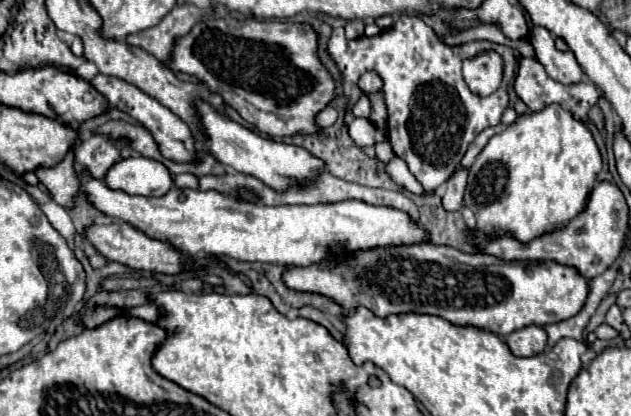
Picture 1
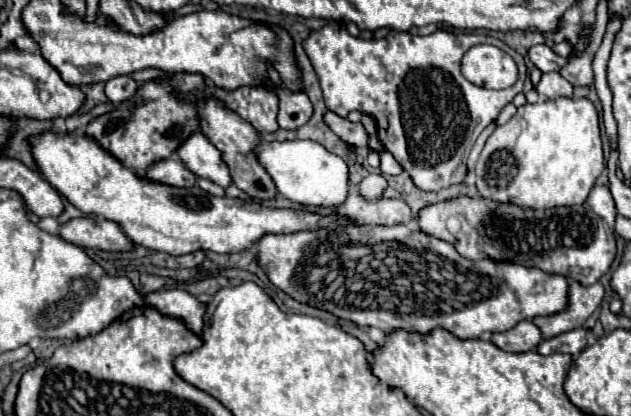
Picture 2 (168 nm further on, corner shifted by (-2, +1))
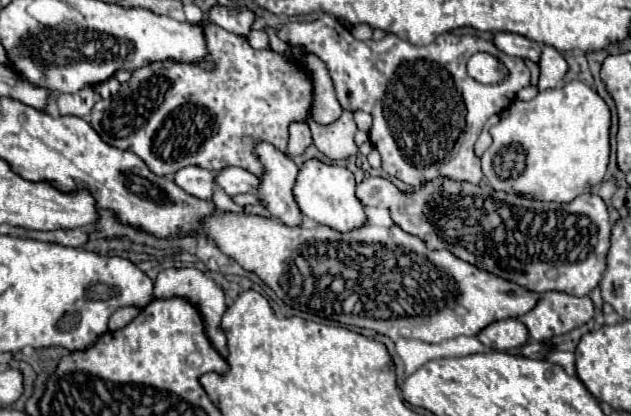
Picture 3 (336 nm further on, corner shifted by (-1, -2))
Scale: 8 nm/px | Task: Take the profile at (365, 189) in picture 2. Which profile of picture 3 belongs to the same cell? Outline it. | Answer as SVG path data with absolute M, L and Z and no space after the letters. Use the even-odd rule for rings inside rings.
M365 177L357 185L357 199L365 207L387 207L393 221L407 233L417 235L429 249L447 249L455 257L485 269L497 277L513 281L535 293L563 291L575 297L591 293L603 277L605 257L609 251L609 213L605 201L595 193L583 193L571 203L541 203L521 195L509 195L493 191L491 187L479 187L463 181L451 181L437 177L413 193L401 193L389 179Z

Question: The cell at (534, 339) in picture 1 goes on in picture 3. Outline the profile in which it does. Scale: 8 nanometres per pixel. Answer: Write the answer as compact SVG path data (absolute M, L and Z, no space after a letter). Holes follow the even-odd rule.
M505 319L505 321L495 321L489 327L485 327L477 339L485 345L485 349L497 349L497 351L509 351L509 349L519 349L529 341L529 331L521 321L517 319Z

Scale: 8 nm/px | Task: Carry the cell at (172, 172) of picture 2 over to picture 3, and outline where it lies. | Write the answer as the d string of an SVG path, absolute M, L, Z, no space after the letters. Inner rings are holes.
M185 167L185 169L179 169L175 175L173 175L173 181L183 189L187 191L189 195L195 195L199 199L211 199L213 197L213 191L215 191L215 173L207 171L207 169L201 169L201 167Z

